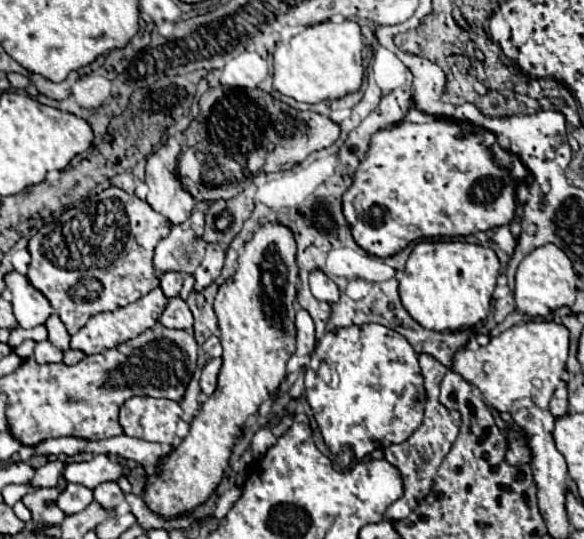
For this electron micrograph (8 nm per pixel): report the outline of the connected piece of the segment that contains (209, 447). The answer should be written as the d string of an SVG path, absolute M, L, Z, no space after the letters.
M278 220L262 224L238 256L234 276L218 288L214 300L224 348L218 388L192 420L190 434L172 448L164 458L162 472L146 486L144 500L150 510L164 518L174 518L194 510L220 484L236 442L236 428L242 428L248 416L256 414L260 404L286 378L286 362L296 350L296 280L296 240L292 230Z

